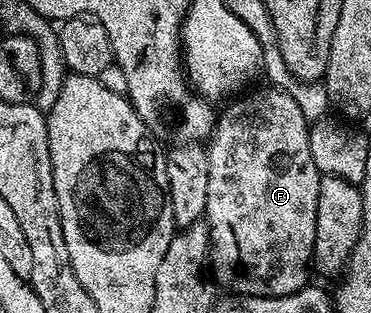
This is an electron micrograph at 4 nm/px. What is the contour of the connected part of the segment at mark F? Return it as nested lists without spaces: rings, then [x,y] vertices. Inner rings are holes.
[[[264,85],[261,91],[252,91],[249,95],[246,94],[233,98],[228,104],[233,103],[224,112],[222,110],[219,112],[216,126],[206,147],[210,182],[206,188],[204,214],[212,242],[210,271],[215,282],[219,286],[221,283],[222,286],[229,287],[232,290],[229,292],[232,293],[240,295],[289,295],[309,286],[308,271],[310,272],[312,250],[314,249],[314,225],[318,221],[318,185],[321,173],[315,167],[314,160],[310,155],[310,137],[308,136],[310,121],[306,117],[302,117],[302,109],[298,109],[294,97],[290,97],[290,93],[282,93],[277,87]]]

